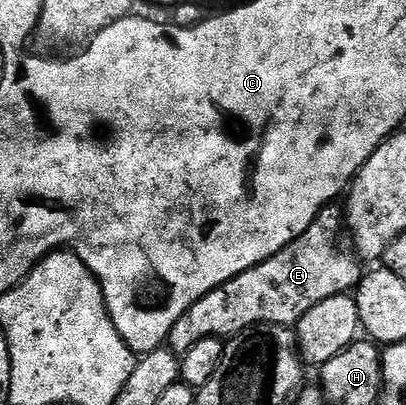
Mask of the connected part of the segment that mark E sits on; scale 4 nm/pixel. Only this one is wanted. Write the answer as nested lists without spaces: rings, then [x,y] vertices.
[[[331,205],[322,208],[316,221],[292,245],[288,245],[280,253],[276,253],[268,261],[232,277],[224,285],[212,289],[204,297],[197,299],[189,309],[172,325],[168,347],[175,356],[181,357],[196,345],[196,341],[204,341],[215,337],[233,337],[244,329],[255,327],[258,323],[279,323],[285,327],[296,325],[308,309],[320,305],[320,301],[328,301],[328,297],[345,295],[353,292],[364,274],[363,260],[359,259],[353,246],[348,242],[346,213],[341,206]]]

